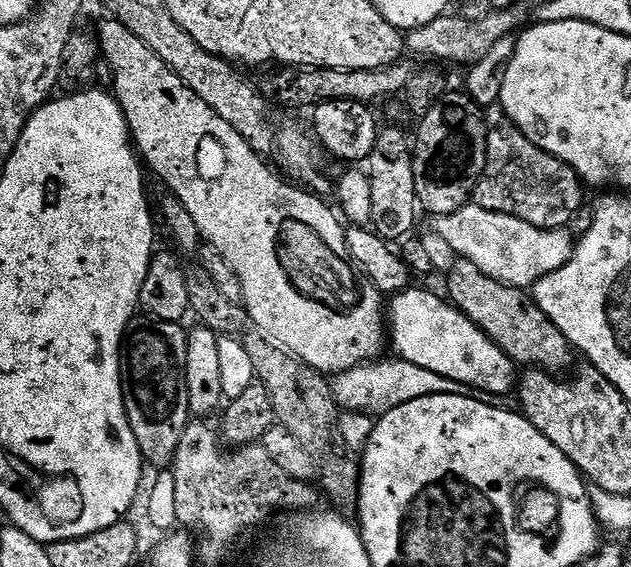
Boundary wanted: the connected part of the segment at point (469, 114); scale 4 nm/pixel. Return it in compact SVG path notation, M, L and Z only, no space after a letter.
M461 90L458 91L452 93L450 91L449 93L444 94L441 99L438 99L436 103L432 105L432 109L428 110L428 113L425 116L417 120L418 136L416 136L415 139L413 136L412 139L412 154L410 160L412 161L412 177L416 179L416 197L418 198L418 205L425 214L427 211L428 214L434 215L433 217L451 215L452 213L459 211L461 207L467 206L467 204L471 202L474 190L478 184L478 179L484 173L484 165L486 164L486 154L488 153L488 145L486 144L488 141L488 127L486 126L486 116L483 108L478 107L470 100L469 95L463 93Z

